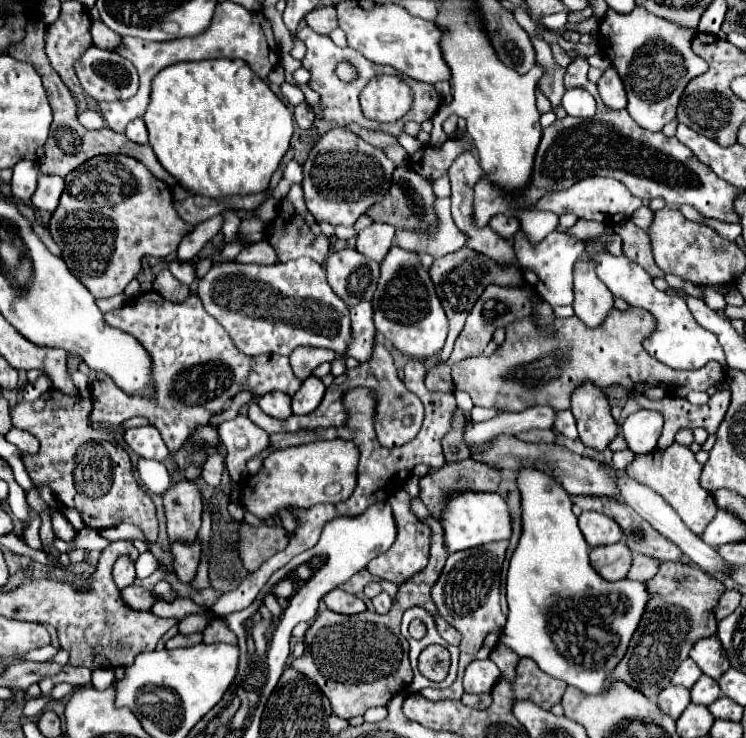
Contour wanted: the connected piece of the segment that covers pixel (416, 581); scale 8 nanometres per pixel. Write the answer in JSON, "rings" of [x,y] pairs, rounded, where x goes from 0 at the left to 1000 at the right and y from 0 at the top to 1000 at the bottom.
{"rings":[[[554,675],[551,688],[556,691],[559,699],[570,699],[570,707],[578,713],[580,726],[578,726],[578,756],[570,772],[554,778],[546,783],[527,813],[527,821],[519,832],[508,835],[505,829],[484,829],[476,835],[460,835],[444,827],[430,829],[414,854],[409,856],[406,873],[409,873],[409,886],[398,894],[393,894],[393,905],[412,913],[417,921],[428,927],[433,940],[441,946],[446,965],[462,976],[489,967],[489,962],[500,957],[516,957],[529,940],[540,938],[551,921],[554,921],[554,908],[548,902],[548,873],[535,856],[538,835],[546,824],[551,821],[564,821],[570,824],[583,839],[588,848],[588,859],[607,875],[615,875],[618,859],[605,851],[599,843],[588,833],[586,824],[578,813],[578,797],[586,789],[597,759],[602,753],[597,734],[594,734],[594,713],[575,702],[572,688],[562,675]]]}

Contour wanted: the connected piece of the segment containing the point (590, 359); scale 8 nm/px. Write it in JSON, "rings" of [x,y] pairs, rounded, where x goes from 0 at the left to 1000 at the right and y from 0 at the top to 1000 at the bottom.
{"rings":[[[843,415],[838,421],[822,417],[819,425],[814,428],[814,436],[808,436],[808,442],[803,447],[792,447],[773,428],[747,431],[744,444],[749,444],[749,447],[741,455],[733,455],[717,442],[717,436],[709,428],[696,436],[688,436],[685,442],[680,442],[677,463],[666,472],[664,480],[623,485],[605,496],[605,509],[607,509],[613,528],[629,531],[637,550],[664,553],[664,556],[674,556],[674,558],[698,558],[698,556],[704,556],[709,550],[720,550],[720,547],[739,550],[741,556],[760,556],[765,528],[771,528],[771,523],[776,523],[779,515],[795,515],[798,523],[803,523],[803,526],[830,522],[838,523],[840,528],[857,528],[857,526],[886,520],[894,534],[918,539],[926,528],[945,531],[950,523],[956,523],[961,515],[969,512],[969,501],[966,501],[964,491],[948,491],[948,496],[942,496],[940,501],[899,501],[889,491],[873,485],[862,474],[859,465],[870,457],[873,447],[878,447],[878,431],[861,417]]]}

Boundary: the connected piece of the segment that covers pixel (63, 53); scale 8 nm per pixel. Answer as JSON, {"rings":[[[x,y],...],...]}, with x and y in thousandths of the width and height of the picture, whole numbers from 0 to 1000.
{"rings":[[[84,3],[82,5],[79,24],[71,33],[66,33],[63,49],[60,49],[60,70],[63,70],[63,79],[66,79],[68,89],[76,95],[76,100],[82,103],[82,108],[92,117],[92,122],[98,127],[111,127],[111,119],[109,119],[109,114],[106,114],[106,108],[101,103],[98,87],[101,87],[101,81],[109,79],[111,68],[117,68],[117,62],[122,62],[119,35],[122,35],[122,27],[119,27],[117,11],[109,3]]]}

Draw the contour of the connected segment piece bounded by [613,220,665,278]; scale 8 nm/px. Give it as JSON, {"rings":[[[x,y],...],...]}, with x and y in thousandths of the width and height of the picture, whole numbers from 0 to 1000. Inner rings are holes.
{"rings":[[[846,298],[827,304],[822,312],[832,320],[835,344],[840,350],[846,350],[857,360],[862,360],[862,366],[867,366],[875,377],[889,377],[891,374],[891,369],[875,355],[875,344],[873,344],[873,331],[870,331],[870,317],[867,314],[854,309]]]}

